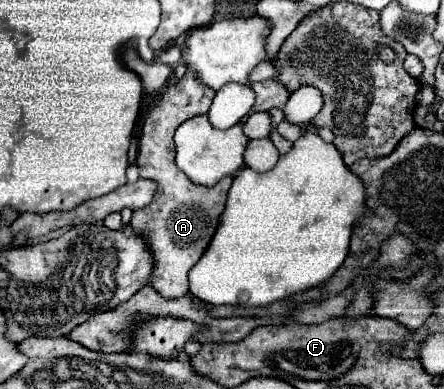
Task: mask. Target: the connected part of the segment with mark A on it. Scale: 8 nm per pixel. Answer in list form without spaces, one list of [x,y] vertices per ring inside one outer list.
[[[187,72],[181,84],[173,84],[163,92],[159,104],[149,112],[139,138],[137,166],[141,170],[141,178],[157,182],[157,190],[151,204],[133,212],[131,224],[135,232],[139,228],[139,236],[145,238],[147,248],[153,254],[151,286],[165,298],[179,298],[187,294],[189,290],[187,274],[207,250],[217,230],[217,224],[221,220],[221,214],[225,210],[227,190],[233,182],[231,176],[225,176],[215,186],[199,186],[199,184],[193,184],[185,176],[185,172],[181,172],[175,164],[173,134],[177,126],[189,118],[207,114],[213,102],[213,96],[215,96],[213,90],[197,84],[197,80],[193,80],[193,76],[189,76]]]

